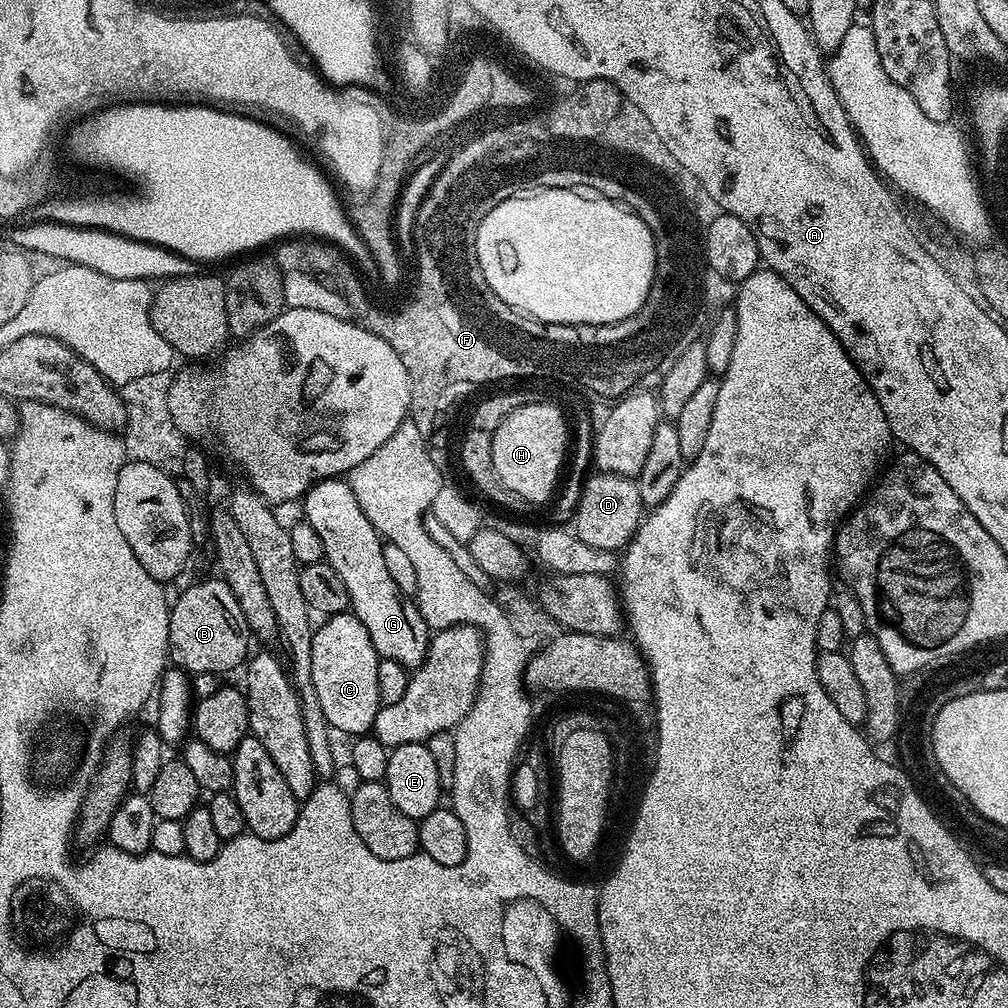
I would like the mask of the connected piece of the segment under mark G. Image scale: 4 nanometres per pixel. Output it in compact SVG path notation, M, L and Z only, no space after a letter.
M347 479L320 480L304 493L302 503L303 519L308 520L314 530L318 530L318 538L322 538L324 547L324 560L338 574L338 578L342 578L348 591L350 611L358 618L358 622L362 622L362 626L366 626L366 634L370 634L370 642L374 642L376 655L385 660L396 660L409 670L419 668L427 658L430 639L428 623L416 609L415 599L404 596L398 586L394 586L394 578L390 578L390 570L386 570L386 558L382 558L382 537L370 518L362 514L362 506L358 506L358 498L354 498L354 490L348 485Z

